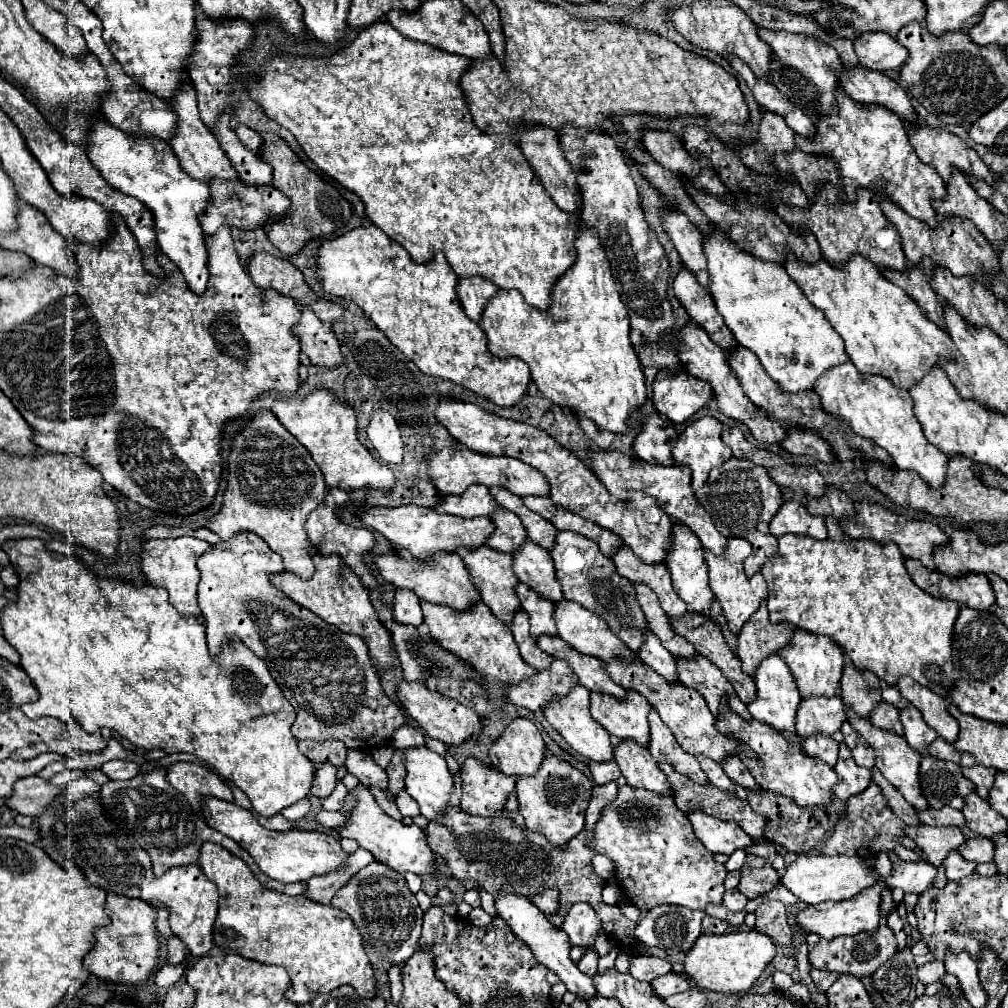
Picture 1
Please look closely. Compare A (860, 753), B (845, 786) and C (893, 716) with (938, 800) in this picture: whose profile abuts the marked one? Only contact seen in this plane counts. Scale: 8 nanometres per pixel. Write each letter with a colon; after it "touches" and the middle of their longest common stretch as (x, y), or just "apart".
A: apart
B: apart
C: apart

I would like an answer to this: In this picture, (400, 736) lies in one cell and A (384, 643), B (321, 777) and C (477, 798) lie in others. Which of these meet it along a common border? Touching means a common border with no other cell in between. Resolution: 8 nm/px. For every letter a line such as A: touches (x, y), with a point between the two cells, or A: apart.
A: apart
B: apart
C: apart

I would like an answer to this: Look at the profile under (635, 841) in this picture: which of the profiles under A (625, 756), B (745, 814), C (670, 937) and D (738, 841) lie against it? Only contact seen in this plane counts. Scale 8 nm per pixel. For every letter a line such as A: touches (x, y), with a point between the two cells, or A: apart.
A: touches (648, 791)
B: touches (677, 806)
C: touches (676, 905)
D: touches (697, 836)

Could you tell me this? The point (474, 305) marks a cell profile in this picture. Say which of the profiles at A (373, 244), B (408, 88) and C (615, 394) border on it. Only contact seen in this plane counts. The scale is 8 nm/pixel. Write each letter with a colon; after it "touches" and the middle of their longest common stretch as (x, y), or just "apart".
A: touches (462, 306)
B: touches (481, 278)
C: touches (487, 305)

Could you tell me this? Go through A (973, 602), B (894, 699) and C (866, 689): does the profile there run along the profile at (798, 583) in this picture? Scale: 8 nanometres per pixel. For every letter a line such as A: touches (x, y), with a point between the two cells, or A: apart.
A: touches (925, 590)
B: touches (889, 684)
C: touches (863, 669)

